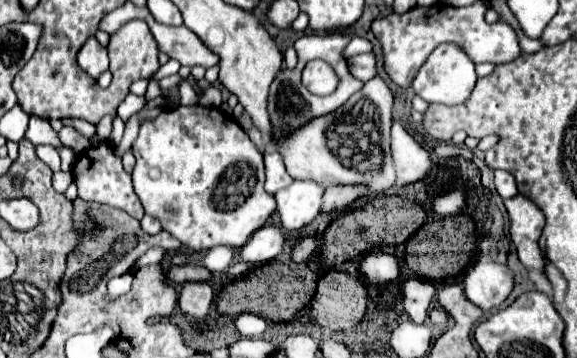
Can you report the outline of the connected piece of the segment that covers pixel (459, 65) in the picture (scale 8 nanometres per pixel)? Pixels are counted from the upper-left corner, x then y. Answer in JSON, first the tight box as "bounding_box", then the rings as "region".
{"bounding_box":[412,45,476,105],"region":[[[438,45],[426,63],[420,67],[412,87],[416,95],[420,95],[428,103],[444,103],[444,105],[458,105],[464,103],[476,85],[476,71],[470,57],[456,45]]]}

